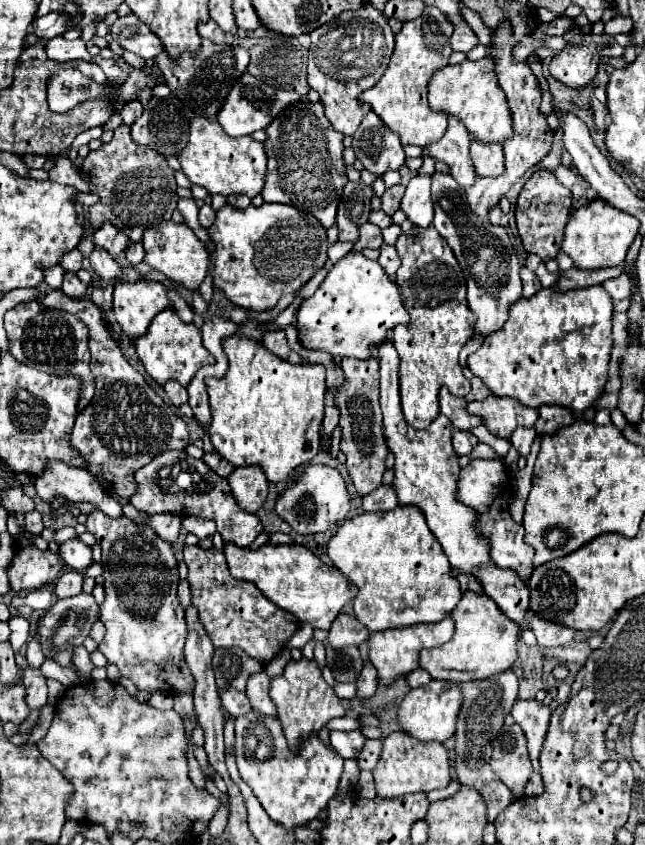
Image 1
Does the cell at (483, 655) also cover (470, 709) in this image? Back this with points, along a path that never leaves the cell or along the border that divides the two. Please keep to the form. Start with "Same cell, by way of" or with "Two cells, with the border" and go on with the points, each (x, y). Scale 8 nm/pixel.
Two cells, with the border (455, 683), (478, 681), (482, 678), (492, 677), (494, 674), (502, 673), (502, 670), (513, 668)

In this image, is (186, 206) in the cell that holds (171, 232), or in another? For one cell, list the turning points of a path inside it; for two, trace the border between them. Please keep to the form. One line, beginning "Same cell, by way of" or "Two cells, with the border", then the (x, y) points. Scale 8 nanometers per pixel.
Two cells, with the border (184, 222), (195, 232), (195, 235), (197, 235), (197, 237), (202, 241), (202, 244), (207, 246), (207, 249), (212, 254)

